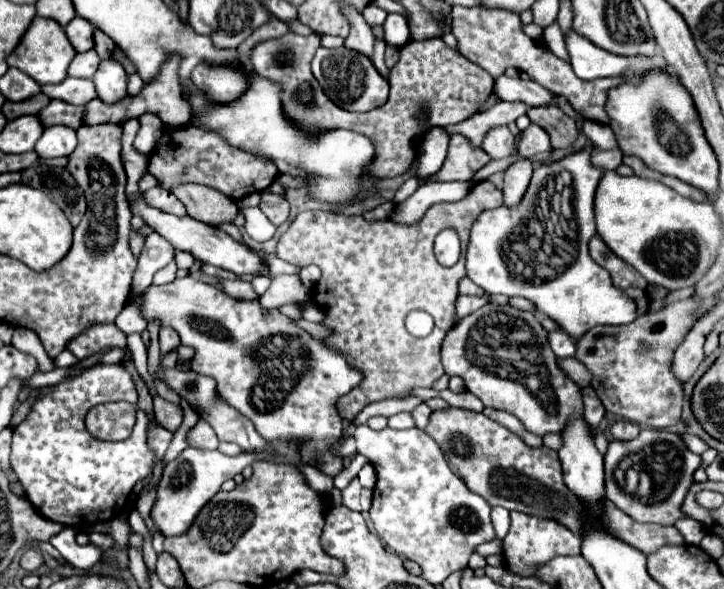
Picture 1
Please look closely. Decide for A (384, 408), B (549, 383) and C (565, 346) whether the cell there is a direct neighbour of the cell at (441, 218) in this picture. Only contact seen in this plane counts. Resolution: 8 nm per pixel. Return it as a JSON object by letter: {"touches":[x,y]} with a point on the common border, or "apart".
{"A":{"touches":[376,401]},"B":{"touches":[440,350]},"C":"apart"}

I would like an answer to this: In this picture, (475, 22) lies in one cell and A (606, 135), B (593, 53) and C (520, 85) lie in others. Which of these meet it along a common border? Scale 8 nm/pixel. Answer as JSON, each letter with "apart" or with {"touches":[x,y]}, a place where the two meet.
{"A":{"touches":[596,121]},"B":{"touches":[593,78]},"C":{"touches":[541,85]}}

